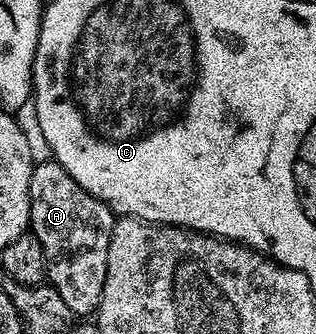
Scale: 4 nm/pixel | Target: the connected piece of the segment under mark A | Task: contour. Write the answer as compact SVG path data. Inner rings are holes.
M53 158L39 159L35 163L32 170L32 182L30 183L30 226L29 231L33 232L36 238L40 238L40 246L44 250L44 258L46 259L46 278L51 288L54 288L60 294L60 298L64 298L68 310L74 312L75 317L86 318L89 314L97 313L98 304L102 301L104 294L104 278L108 270L108 242L112 238L112 230L114 229L114 221L116 219L114 211L110 209L104 202L100 202L100 198L92 198L92 194L88 194L88 190L84 190L80 186L80 182L76 182L76 178L72 178L72 174L68 174L68 170L64 170L64 166L60 166L57 160Z

